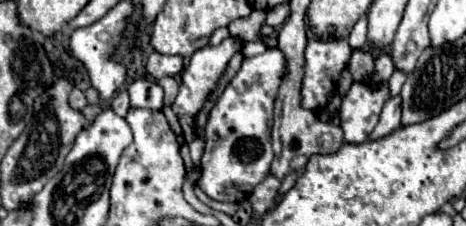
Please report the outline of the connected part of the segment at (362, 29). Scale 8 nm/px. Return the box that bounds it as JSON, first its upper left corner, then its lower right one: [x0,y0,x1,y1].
[348,17,368,49]

